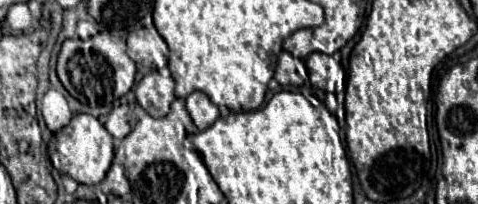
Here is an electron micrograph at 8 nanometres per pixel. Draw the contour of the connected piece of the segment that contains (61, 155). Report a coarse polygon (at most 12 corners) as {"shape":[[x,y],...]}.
{"shape":[[74,115],[47,145],[53,167],[98,185],[114,137],[96,117]]}

